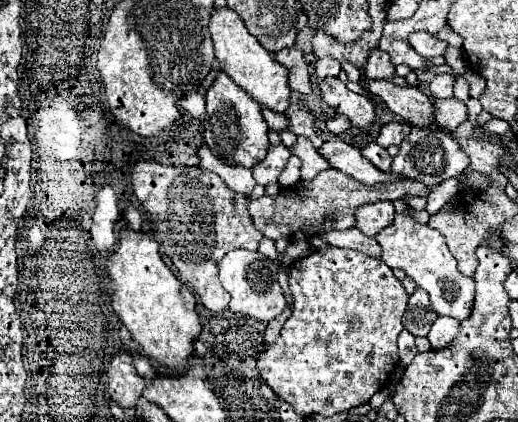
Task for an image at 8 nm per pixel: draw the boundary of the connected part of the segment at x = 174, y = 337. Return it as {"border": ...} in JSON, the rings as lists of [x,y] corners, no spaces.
{"border":[[[132,228],[120,230],[118,248],[108,256],[106,270],[114,288],[114,312],[126,324],[132,338],[140,344],[142,352],[150,360],[170,370],[184,368],[188,356],[194,350],[192,342],[200,334],[196,300],[194,294],[162,262],[156,238]]]}

